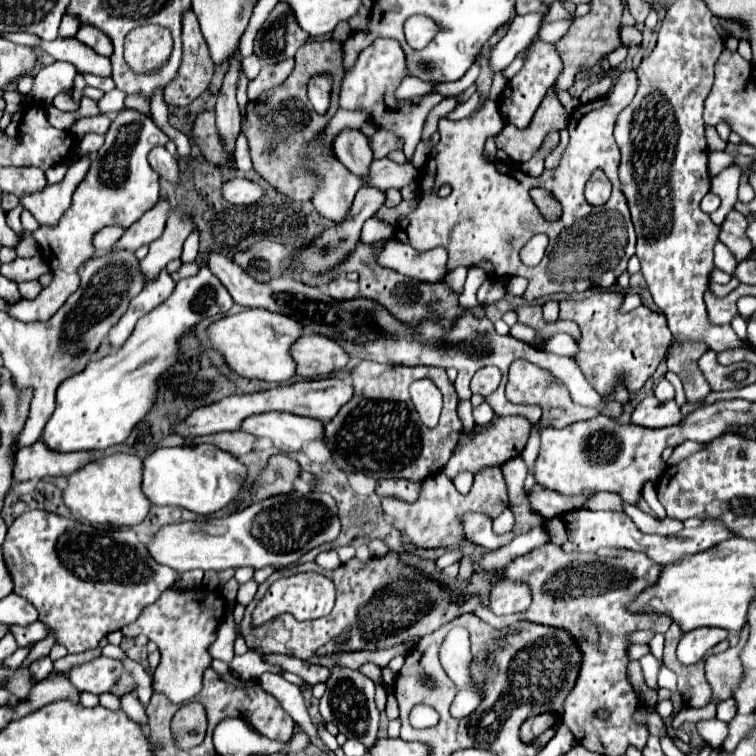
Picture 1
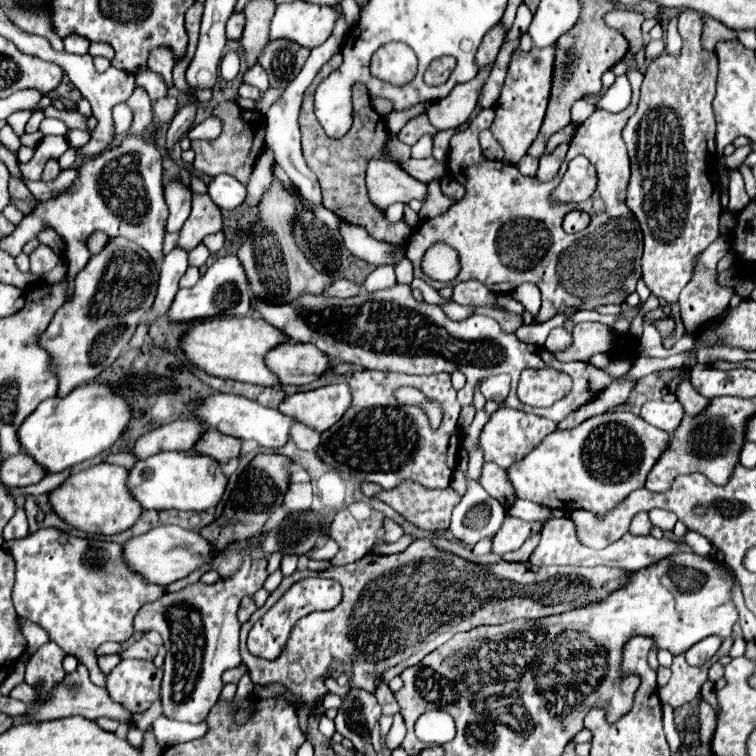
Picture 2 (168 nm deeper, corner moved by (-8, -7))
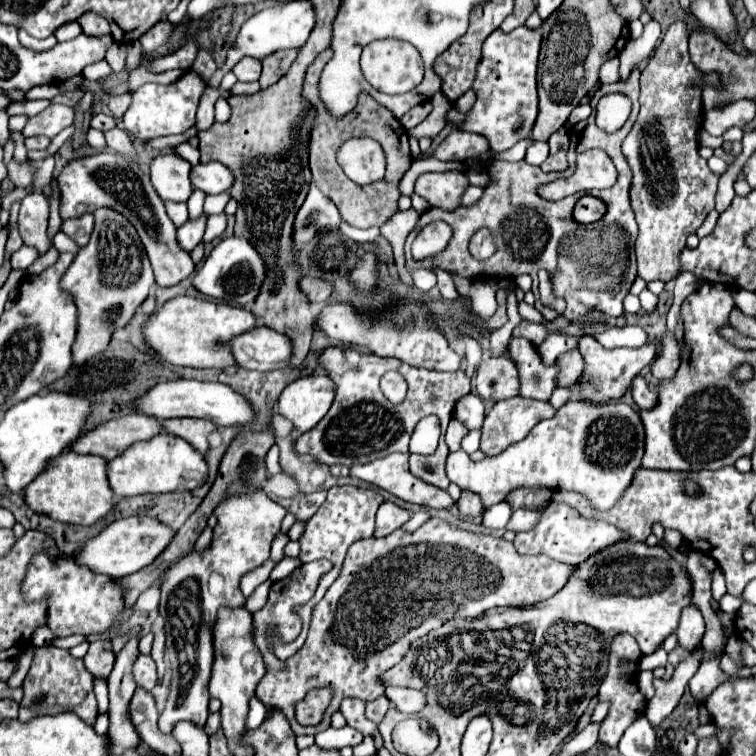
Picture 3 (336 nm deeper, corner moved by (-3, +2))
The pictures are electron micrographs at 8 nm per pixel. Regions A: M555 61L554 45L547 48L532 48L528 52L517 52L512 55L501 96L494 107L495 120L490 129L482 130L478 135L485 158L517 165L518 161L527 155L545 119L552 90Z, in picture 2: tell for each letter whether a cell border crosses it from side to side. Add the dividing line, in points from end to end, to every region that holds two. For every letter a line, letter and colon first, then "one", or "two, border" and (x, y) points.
A: two, border (490, 129), (492, 135), (503, 149), (503, 159)

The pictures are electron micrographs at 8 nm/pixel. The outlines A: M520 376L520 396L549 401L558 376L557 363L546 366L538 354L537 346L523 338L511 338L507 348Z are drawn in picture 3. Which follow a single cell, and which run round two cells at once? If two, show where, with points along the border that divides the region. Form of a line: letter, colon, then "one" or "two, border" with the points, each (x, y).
A: one

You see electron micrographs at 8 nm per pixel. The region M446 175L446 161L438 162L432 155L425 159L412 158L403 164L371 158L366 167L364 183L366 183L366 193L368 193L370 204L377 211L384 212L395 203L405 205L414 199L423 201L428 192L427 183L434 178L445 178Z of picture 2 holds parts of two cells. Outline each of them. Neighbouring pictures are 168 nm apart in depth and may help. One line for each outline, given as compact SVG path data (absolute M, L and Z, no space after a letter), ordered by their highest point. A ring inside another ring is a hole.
M432 155L425 159L412 158L400 165L411 178L423 184L431 182L434 178L445 178L447 175L446 161L438 162Z
M371 158L368 161L364 183L366 183L366 193L368 193L370 204L380 212L384 212L395 203L405 205L414 199L423 201L428 192L427 184L411 178L407 172L401 169L400 164L377 158Z

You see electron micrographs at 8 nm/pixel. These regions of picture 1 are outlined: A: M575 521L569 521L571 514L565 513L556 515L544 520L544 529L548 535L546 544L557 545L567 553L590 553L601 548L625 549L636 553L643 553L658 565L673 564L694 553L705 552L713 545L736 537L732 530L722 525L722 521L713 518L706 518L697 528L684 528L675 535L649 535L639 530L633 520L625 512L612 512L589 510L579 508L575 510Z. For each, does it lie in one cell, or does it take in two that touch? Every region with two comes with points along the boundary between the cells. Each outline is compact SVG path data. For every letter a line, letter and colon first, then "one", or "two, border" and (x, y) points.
A: one

